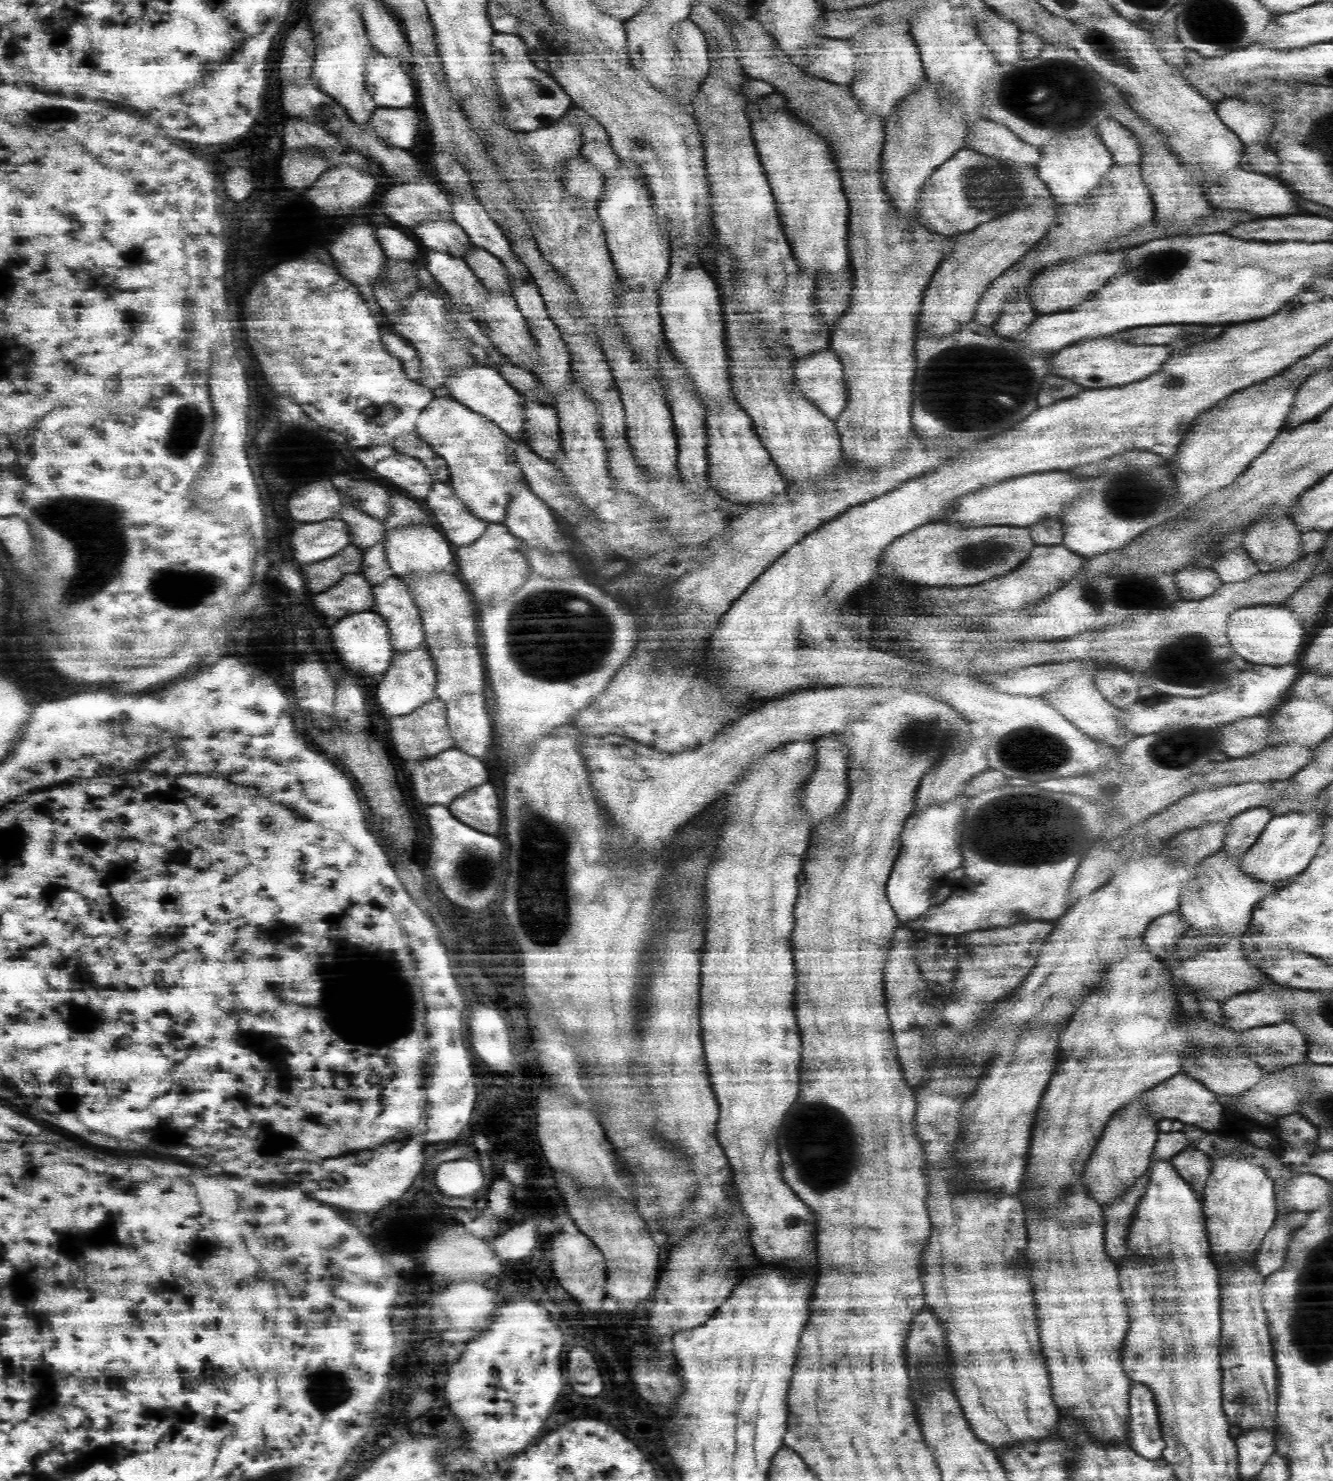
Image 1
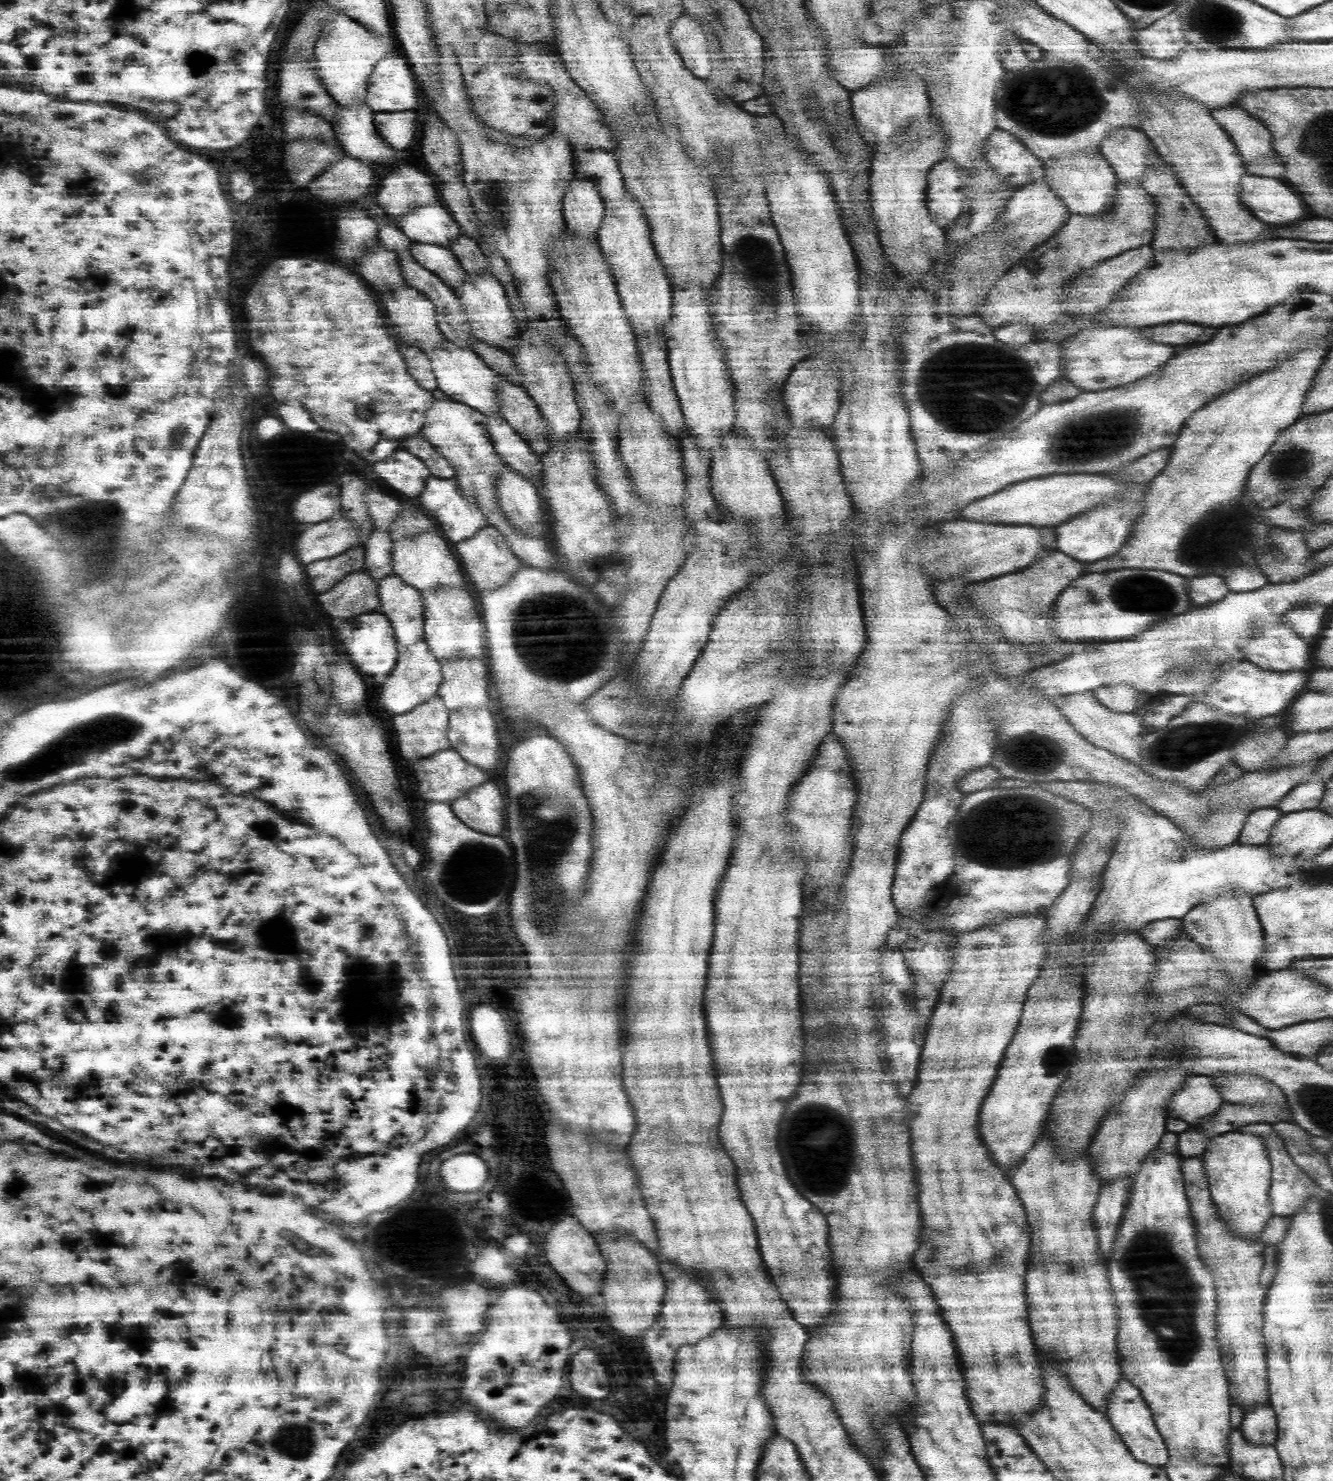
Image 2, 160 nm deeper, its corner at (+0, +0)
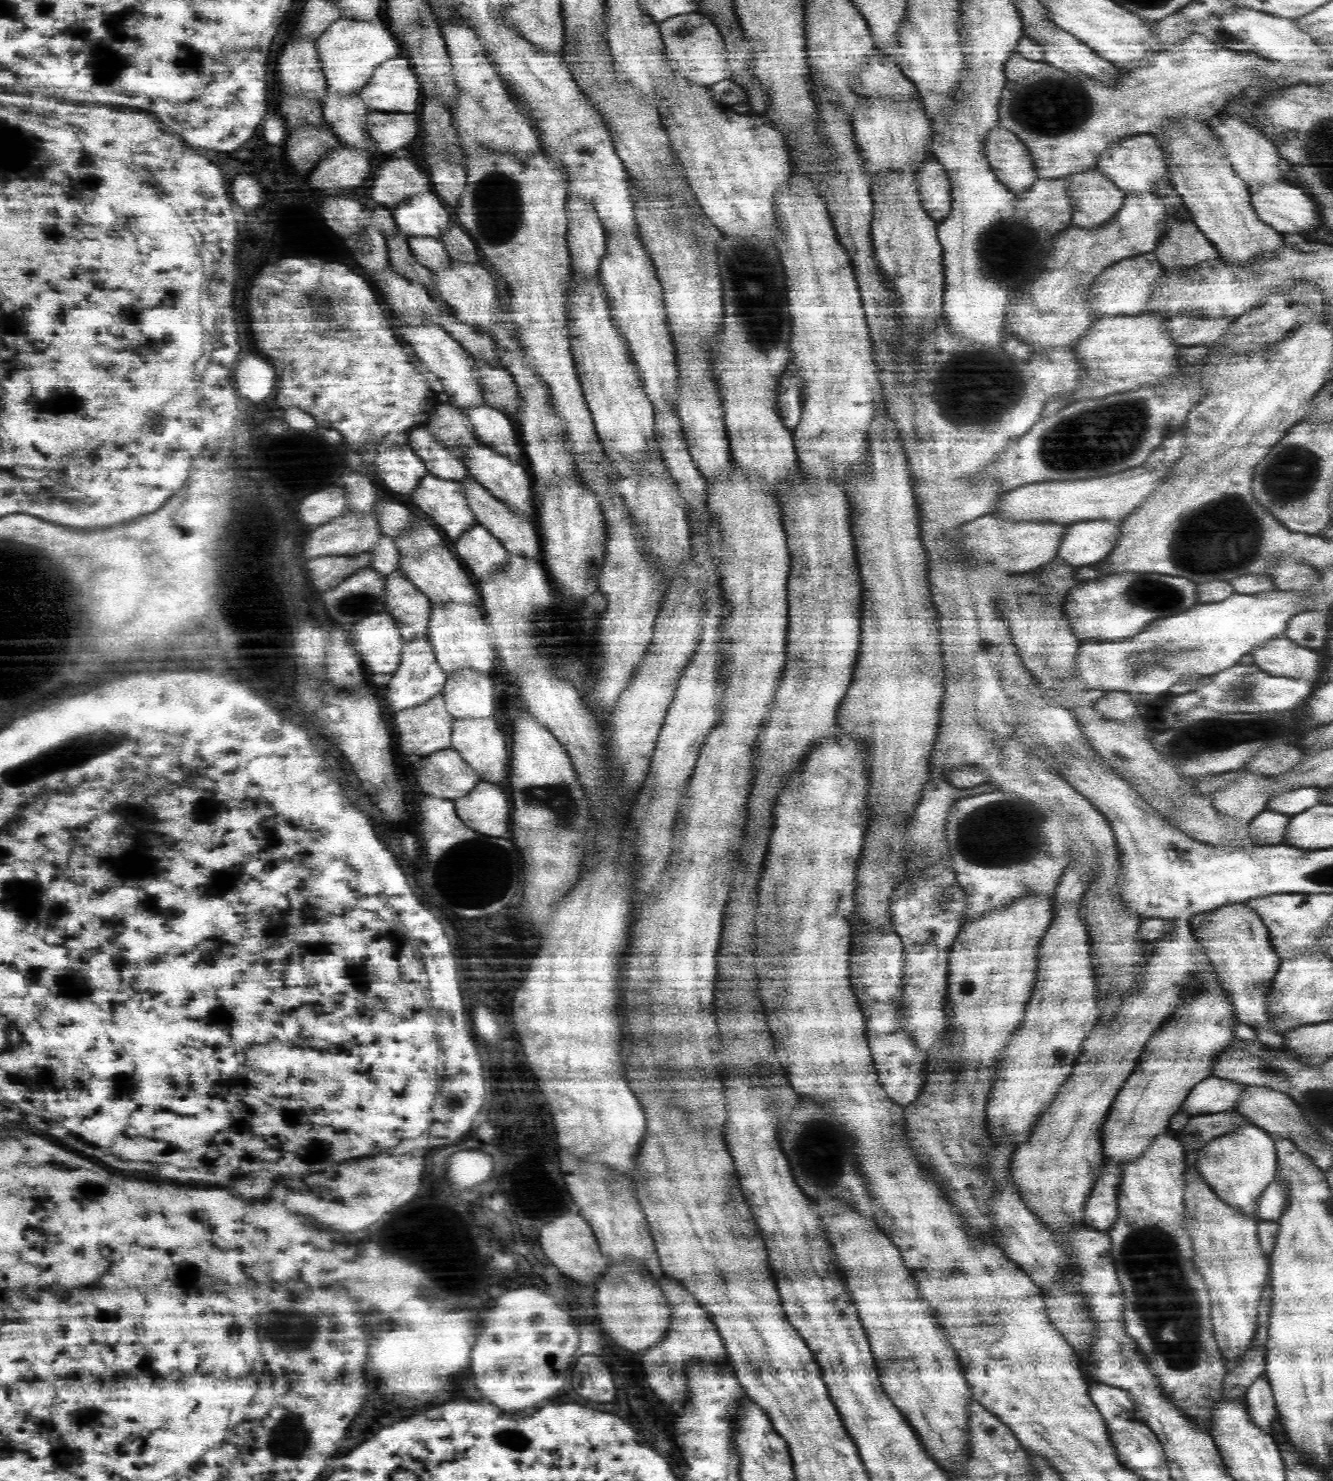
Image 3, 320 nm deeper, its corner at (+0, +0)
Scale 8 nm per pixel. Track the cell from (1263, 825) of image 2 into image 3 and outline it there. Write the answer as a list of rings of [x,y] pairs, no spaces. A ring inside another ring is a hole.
[[[1267,808],[1249,824],[1250,840],[1256,845],[1280,845],[1286,834],[1290,816]]]

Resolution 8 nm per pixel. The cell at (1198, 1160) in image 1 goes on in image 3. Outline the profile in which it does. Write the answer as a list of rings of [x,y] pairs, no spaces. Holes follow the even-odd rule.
[[[1195,1167],[1185,1174],[1184,1227],[1190,1235],[1197,1271],[1206,1282],[1212,1305],[1213,1333],[1220,1352],[1226,1356],[1226,1368],[1240,1364],[1240,1356],[1248,1350],[1258,1328],[1258,1302],[1270,1277],[1268,1256],[1264,1256],[1257,1233],[1258,1220],[1238,1212],[1222,1201]],[[1228,1266],[1228,1274],[1220,1272]],[[1246,1270],[1246,1274],[1232,1274]]]

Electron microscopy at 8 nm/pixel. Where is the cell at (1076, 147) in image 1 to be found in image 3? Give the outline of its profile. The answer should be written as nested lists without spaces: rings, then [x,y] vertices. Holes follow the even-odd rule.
[[[1096,168],[1082,172],[1076,172],[1064,178],[1068,182],[1067,192],[1073,206],[1074,216],[1071,218],[1071,226],[1095,228],[1110,220],[1114,214],[1122,208],[1127,193],[1116,187],[1110,179],[1102,175]]]

